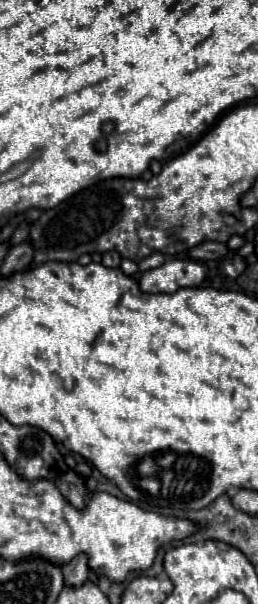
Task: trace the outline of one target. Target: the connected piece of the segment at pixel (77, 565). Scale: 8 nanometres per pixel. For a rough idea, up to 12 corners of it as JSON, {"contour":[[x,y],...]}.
{"contour":[[80,554],[62,568],[64,586],[82,586],[90,574]]}

